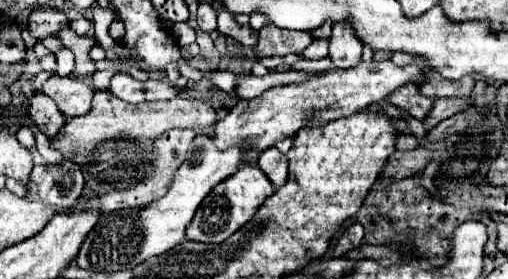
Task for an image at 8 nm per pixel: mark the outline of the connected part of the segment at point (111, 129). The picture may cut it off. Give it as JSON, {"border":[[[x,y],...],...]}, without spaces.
{"border":[[[95,92],[91,110],[85,116],[69,118],[63,130],[51,138],[53,148],[61,150],[65,158],[77,152],[91,152],[99,142],[105,140],[155,140],[163,132],[171,128],[205,128],[217,122],[217,114],[209,102],[203,100],[185,100],[185,98],[171,98],[165,102],[143,102],[143,104],[127,104],[113,96],[111,92]]]}

